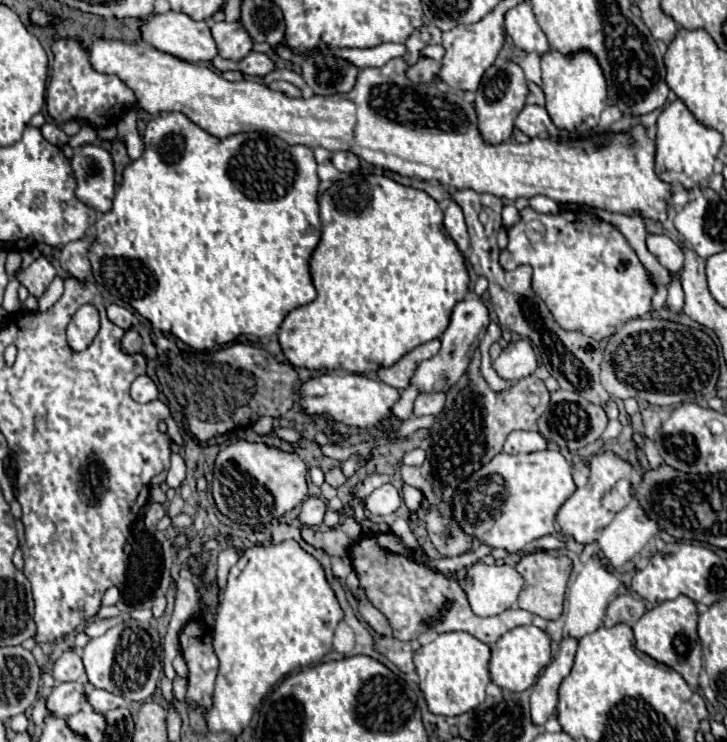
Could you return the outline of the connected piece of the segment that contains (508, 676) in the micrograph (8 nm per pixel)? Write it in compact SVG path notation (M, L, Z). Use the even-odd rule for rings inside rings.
M528 624L528 626L518 626L510 632L506 632L496 644L490 646L492 650L492 658L490 658L490 678L494 684L498 684L502 690L512 690L512 692L522 692L526 688L530 688L542 668L550 662L550 636Z

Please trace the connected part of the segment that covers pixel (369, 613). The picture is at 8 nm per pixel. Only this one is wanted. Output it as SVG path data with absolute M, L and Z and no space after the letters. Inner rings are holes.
M358 590L358 598L360 598L360 602L358 602L358 612L360 612L362 620L364 620L374 632L378 632L378 634L382 634L382 636L392 636L392 628L390 628L388 620L384 618L382 612L378 612L376 608L372 608L372 604L364 598L362 590Z

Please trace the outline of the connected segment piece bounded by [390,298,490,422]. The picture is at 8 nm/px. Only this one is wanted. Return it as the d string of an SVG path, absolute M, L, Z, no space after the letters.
M470 298L466 302L458 302L452 310L452 318L450 318L450 324L444 332L444 336L440 338L442 340L442 348L436 356L432 356L430 360L424 360L414 376L410 378L410 384L400 392L400 398L398 402L392 406L392 412L390 412L390 420L398 420L398 422L404 422L412 416L412 406L414 406L414 400L418 394L430 394L430 392L436 392L434 384L440 384L440 390L448 390L450 386L454 386L460 376L466 372L468 364L470 364L470 356L472 356L472 350L478 346L478 342L482 340L484 332L486 332L486 326L490 324L490 316L488 316L488 310L486 306L478 300L478 298Z

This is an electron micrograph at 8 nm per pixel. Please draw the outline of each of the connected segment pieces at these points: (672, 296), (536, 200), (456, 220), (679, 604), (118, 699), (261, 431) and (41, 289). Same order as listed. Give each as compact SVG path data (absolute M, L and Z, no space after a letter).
M672 276L672 282L668 286L668 300L666 300L666 308L674 314L680 314L684 308L684 292L680 282L676 280L676 276Z
M532 196L530 200L530 206L536 210L536 212L544 212L544 214L556 214L560 210L560 206L546 196Z
M450 202L448 210L444 212L444 228L450 234L450 238L456 242L460 252L466 254L466 250L470 248L470 238L468 238L468 230L466 230L466 224L464 224L462 210L456 202Z
M678 596L676 600L662 602L656 608L648 610L644 618L640 618L632 626L636 636L636 648L656 662L662 662L676 670L692 690L698 690L698 674L702 670L702 644L696 632L696 620L696 604L686 596Z
M92 690L90 696L88 696L88 702L90 706L96 710L96 712L108 712L108 710L114 710L118 706L124 706L124 698L122 696L116 696L116 694L110 694L106 690Z
M263 416L259 418L252 426L255 433L259 435L265 435L272 431L273 429L273 418L269 416Z
M42 256L38 260L34 260L30 264L30 268L16 274L16 280L20 280L20 284L24 284L30 292L30 296L34 296L34 298L42 298L42 294L48 290L48 286L52 284L54 278L56 278L54 266Z

